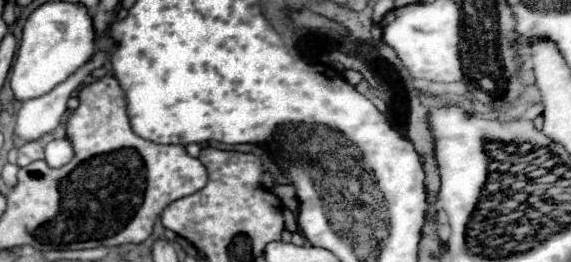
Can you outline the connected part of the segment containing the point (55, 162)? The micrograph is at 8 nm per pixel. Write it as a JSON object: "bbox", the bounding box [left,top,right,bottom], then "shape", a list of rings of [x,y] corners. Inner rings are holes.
{"bbox":[45,138,73,168],"shape":[[[67,138],[63,140],[53,140],[45,146],[45,162],[51,168],[61,168],[63,164],[67,164],[73,158],[73,148],[69,144]]]}

